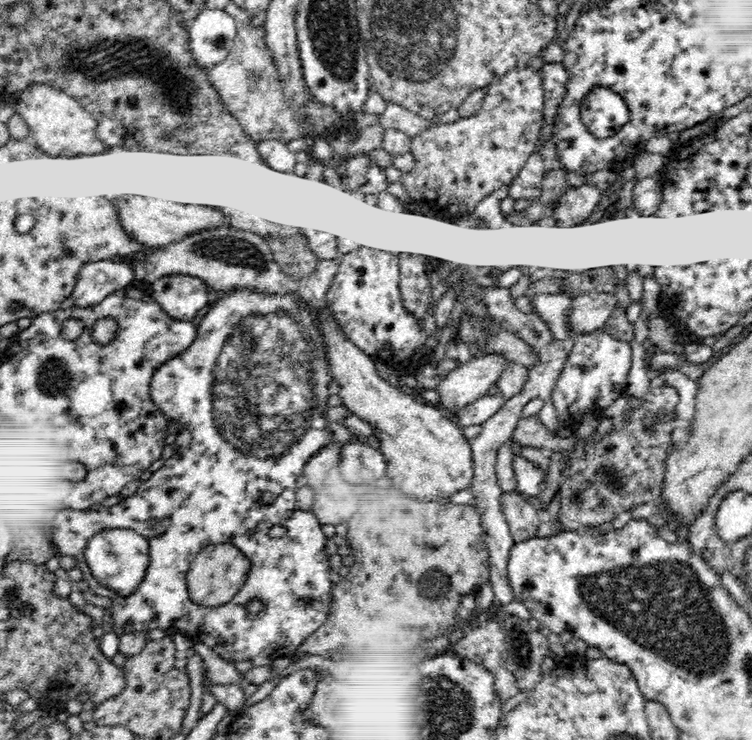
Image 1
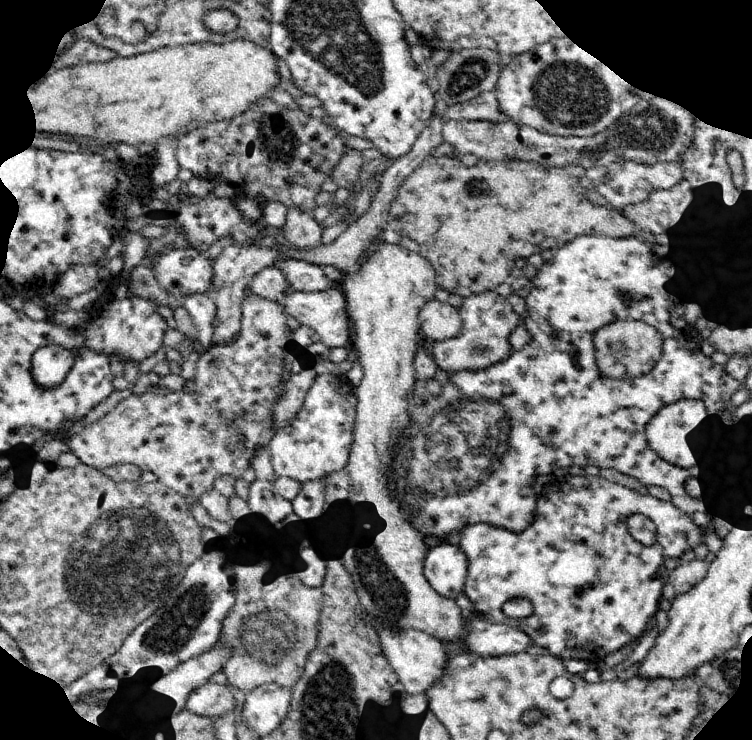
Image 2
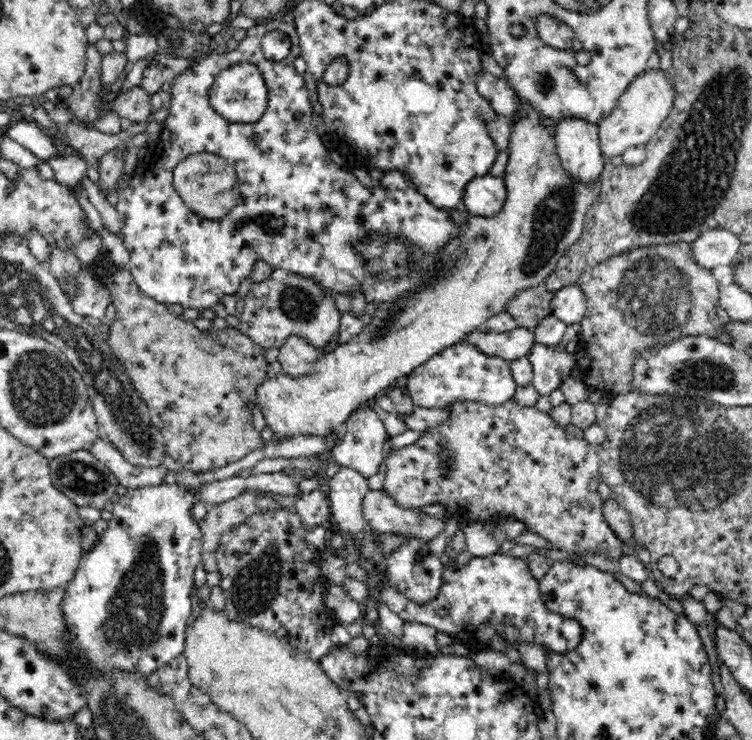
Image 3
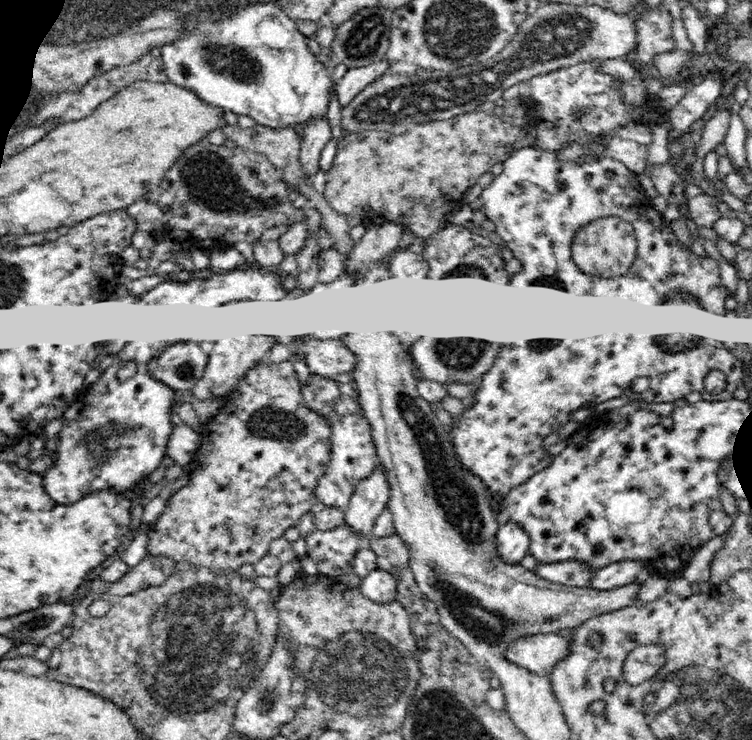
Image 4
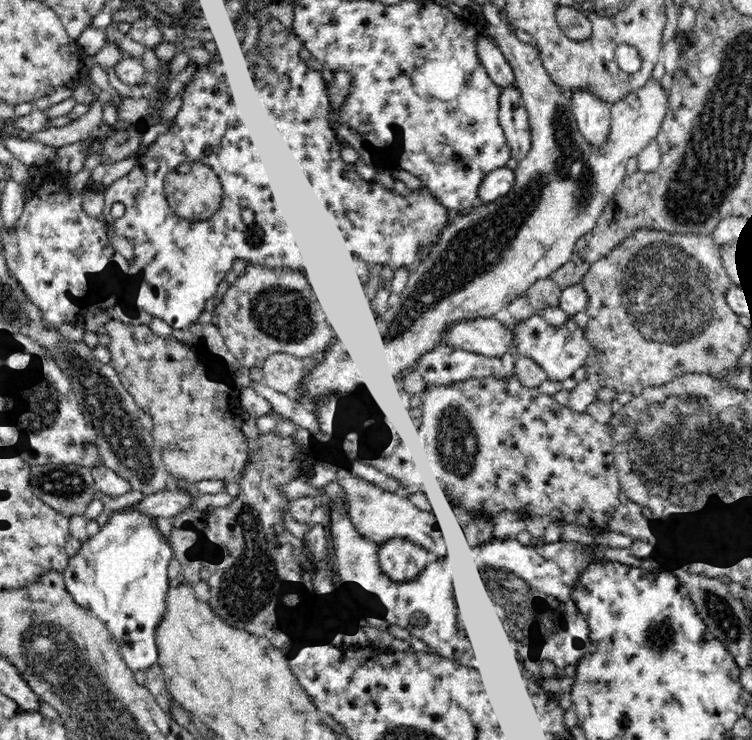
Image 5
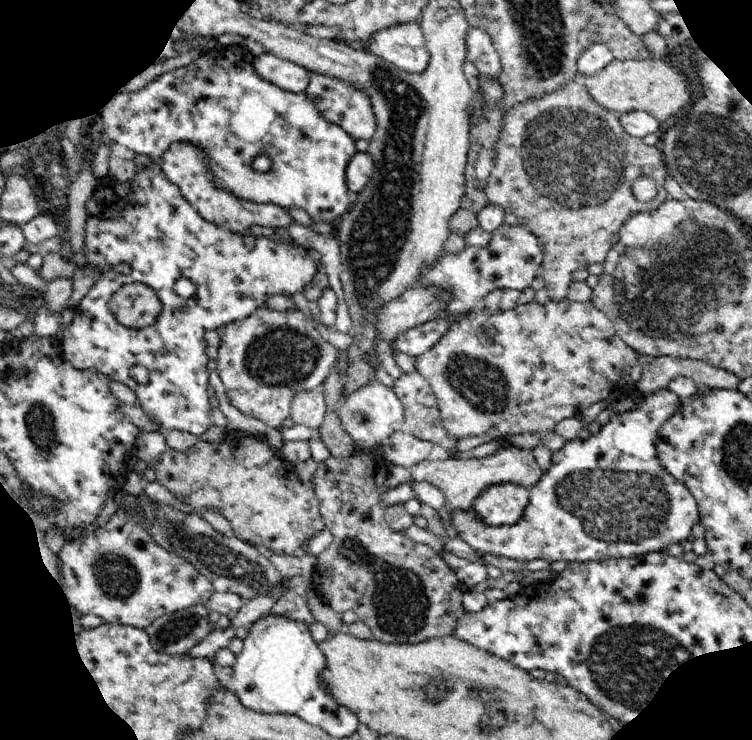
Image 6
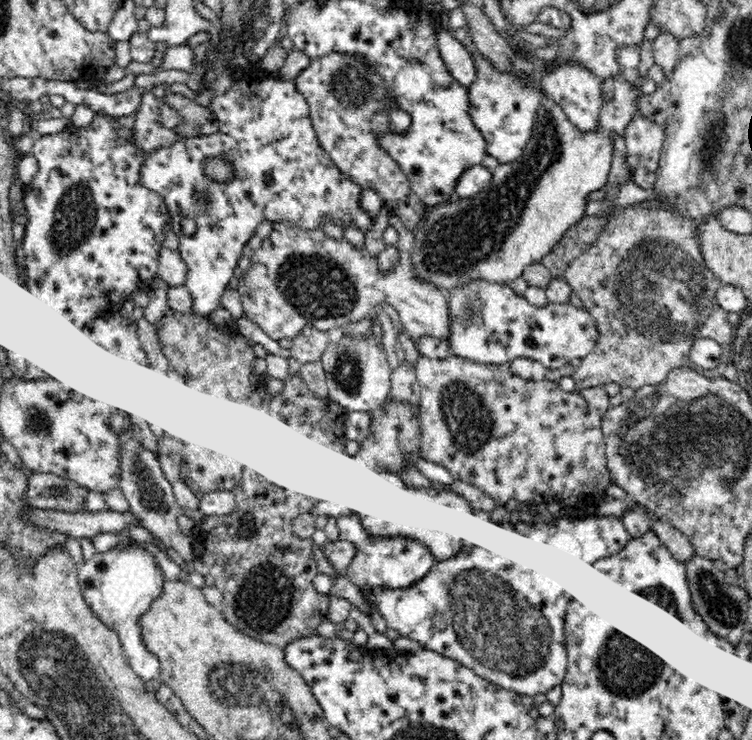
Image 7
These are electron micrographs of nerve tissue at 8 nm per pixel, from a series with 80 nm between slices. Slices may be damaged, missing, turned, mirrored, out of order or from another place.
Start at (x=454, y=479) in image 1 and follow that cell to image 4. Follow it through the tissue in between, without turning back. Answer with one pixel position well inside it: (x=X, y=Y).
(x=441, y=515)

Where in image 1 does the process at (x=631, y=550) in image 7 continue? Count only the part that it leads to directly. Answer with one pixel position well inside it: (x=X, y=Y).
(x=659, y=44)

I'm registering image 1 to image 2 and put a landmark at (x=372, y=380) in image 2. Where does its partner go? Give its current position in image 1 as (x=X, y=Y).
(x=370, y=376)

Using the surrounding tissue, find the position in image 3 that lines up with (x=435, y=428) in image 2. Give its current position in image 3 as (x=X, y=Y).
(x=386, y=288)

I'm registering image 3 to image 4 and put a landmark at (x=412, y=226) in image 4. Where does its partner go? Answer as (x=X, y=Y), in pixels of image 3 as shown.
(x=252, y=373)

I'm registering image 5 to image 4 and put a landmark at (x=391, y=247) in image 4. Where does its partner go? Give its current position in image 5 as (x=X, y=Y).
(x=263, y=393)

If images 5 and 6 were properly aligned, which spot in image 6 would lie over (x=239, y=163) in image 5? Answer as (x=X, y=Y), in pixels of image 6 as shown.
(x=157, y=259)

